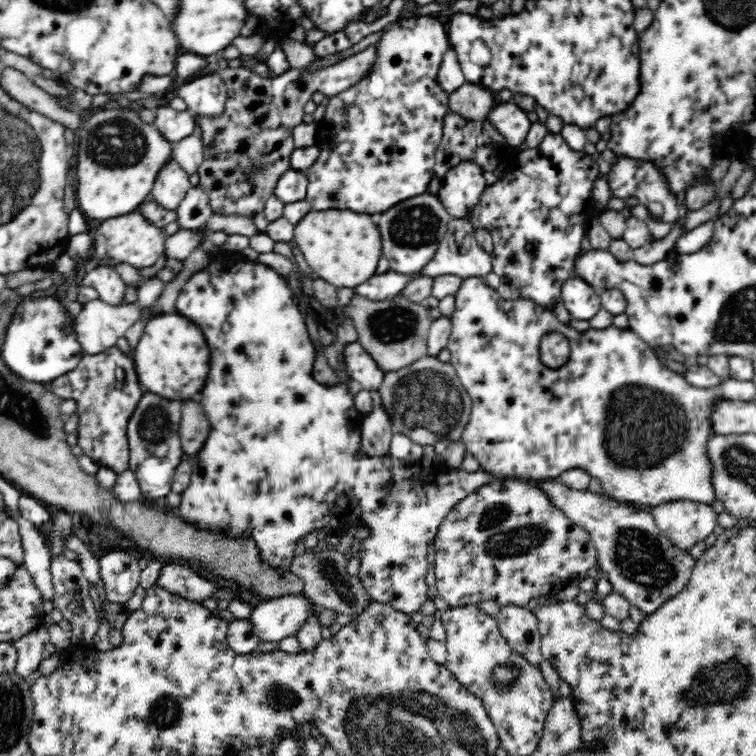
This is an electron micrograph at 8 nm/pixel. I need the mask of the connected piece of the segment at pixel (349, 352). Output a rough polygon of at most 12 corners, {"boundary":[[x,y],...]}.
{"boundary":[[355,341],[344,348],[347,378],[376,392],[383,371]]}

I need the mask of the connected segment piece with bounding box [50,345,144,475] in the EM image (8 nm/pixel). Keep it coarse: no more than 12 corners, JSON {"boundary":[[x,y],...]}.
{"boundary":[[116,345],[50,382],[77,402],[84,455],[129,470],[127,426],[144,394]]}

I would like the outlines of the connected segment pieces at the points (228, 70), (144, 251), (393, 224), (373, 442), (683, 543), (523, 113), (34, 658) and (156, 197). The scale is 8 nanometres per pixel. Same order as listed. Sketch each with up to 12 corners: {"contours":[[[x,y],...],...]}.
{"contours":[[[377,42],[315,73],[220,68],[195,117],[212,215],[253,220],[291,169],[315,92],[359,84]],[[138,210],[96,223],[98,266],[138,270],[167,239]],[[429,192],[371,216],[390,269],[422,276],[452,218]],[[376,405],[361,424],[361,448],[386,458],[393,436],[384,407]],[[690,500],[655,505],[648,512],[680,550],[714,532],[712,506]],[[513,100],[487,118],[510,148],[525,147],[533,123]],[[42,624],[13,641],[14,673],[28,680],[37,674],[49,630]],[[172,159],[158,173],[150,199],[176,211],[189,174]]]}

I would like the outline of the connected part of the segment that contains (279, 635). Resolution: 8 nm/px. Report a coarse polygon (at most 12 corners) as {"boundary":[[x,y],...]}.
{"boundary":[[304,594],[264,600],[248,619],[264,642],[296,635],[316,603]]}

